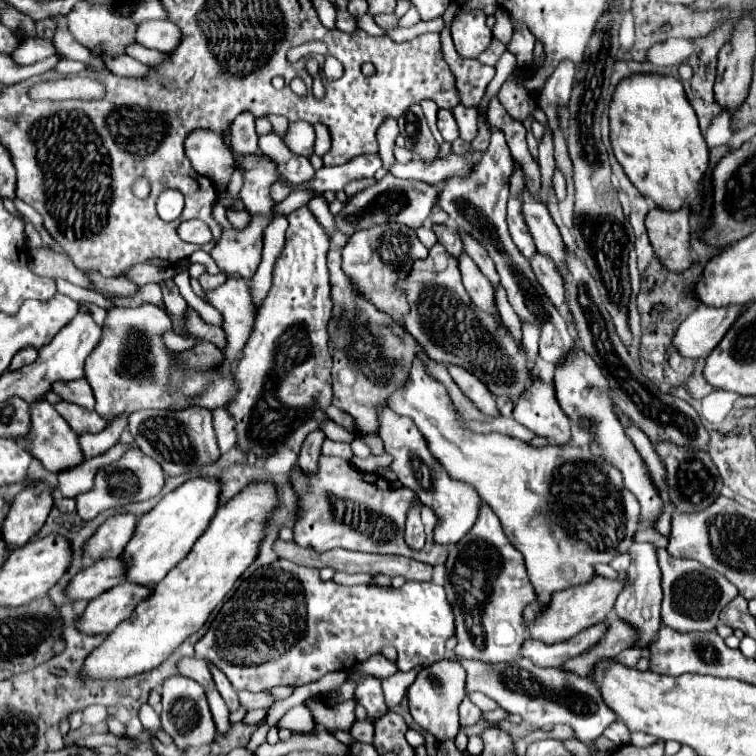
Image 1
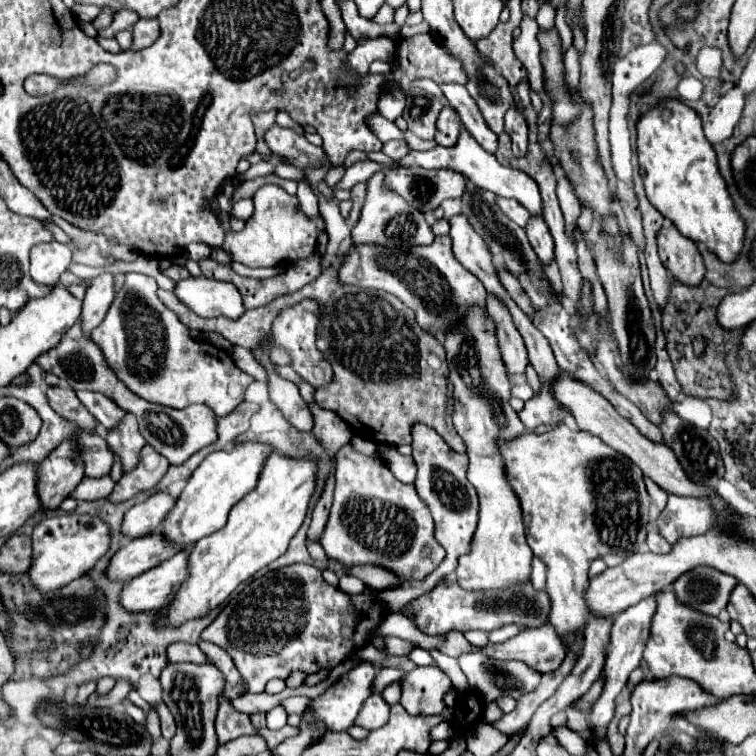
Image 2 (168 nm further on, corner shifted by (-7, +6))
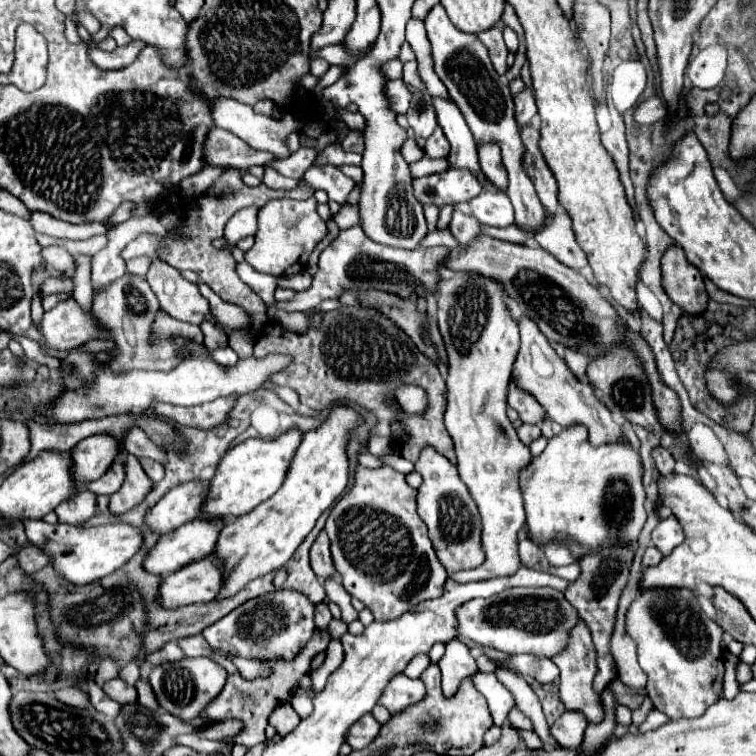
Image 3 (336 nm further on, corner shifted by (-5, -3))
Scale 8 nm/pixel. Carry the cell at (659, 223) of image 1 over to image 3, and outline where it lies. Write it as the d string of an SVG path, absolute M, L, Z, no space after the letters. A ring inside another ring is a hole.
M672 245L662 257L662 285L666 295L686 313L704 313L708 293L702 273L686 259L678 245Z

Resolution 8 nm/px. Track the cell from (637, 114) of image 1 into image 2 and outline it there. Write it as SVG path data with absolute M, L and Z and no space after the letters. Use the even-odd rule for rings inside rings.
M676 98L646 108L636 124L638 164L648 200L684 236L706 244L720 260L732 262L742 248L744 222L734 210L726 184L718 172L712 144L704 136L702 120L690 106Z

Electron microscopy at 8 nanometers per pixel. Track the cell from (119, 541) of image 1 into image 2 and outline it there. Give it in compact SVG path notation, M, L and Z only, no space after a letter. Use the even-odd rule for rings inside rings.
M156 492L144 502L134 504L122 520L122 534L128 538L140 538L154 534L160 526L160 520L168 514L168 508L172 508L174 498L166 492Z

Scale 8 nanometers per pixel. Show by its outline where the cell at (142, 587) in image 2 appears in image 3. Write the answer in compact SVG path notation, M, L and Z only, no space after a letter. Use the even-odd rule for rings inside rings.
M210 553L202 561L190 563L168 575L160 587L160 601L166 607L182 607L190 603L212 601L224 583L222 561Z

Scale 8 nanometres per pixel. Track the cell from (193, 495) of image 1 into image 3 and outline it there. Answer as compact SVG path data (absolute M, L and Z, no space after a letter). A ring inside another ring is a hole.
M292 427L276 439L248 439L232 447L222 457L216 475L210 481L210 491L202 509L202 519L210 519L210 517L234 519L252 511L256 505L272 497L282 487L290 461L294 459L296 449L302 443L302 437L304 433Z

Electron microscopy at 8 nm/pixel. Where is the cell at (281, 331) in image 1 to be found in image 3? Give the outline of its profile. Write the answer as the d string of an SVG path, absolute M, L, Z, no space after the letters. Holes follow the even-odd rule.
M264 167L264 179L262 183L270 189L294 189L298 185L296 179L288 179L284 175L280 175L276 169L272 167Z

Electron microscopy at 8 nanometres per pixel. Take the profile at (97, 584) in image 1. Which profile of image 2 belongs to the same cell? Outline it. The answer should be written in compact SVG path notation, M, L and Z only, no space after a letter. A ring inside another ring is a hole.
M156 534L134 538L110 558L106 576L112 582L126 582L148 568L154 568L162 560L168 560L172 554L176 554L176 548L172 548L172 544L164 544Z

